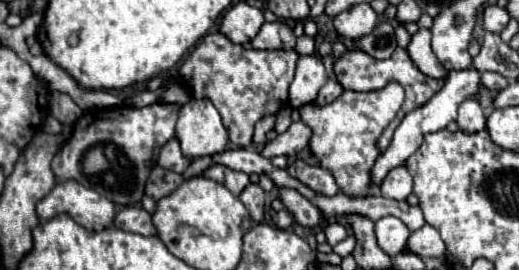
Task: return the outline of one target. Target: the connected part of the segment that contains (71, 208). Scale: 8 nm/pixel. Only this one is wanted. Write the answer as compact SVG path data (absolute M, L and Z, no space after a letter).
M70 180L58 182L50 194L36 204L36 212L42 220L50 220L58 214L70 214L80 226L100 232L112 226L116 208L96 190Z

